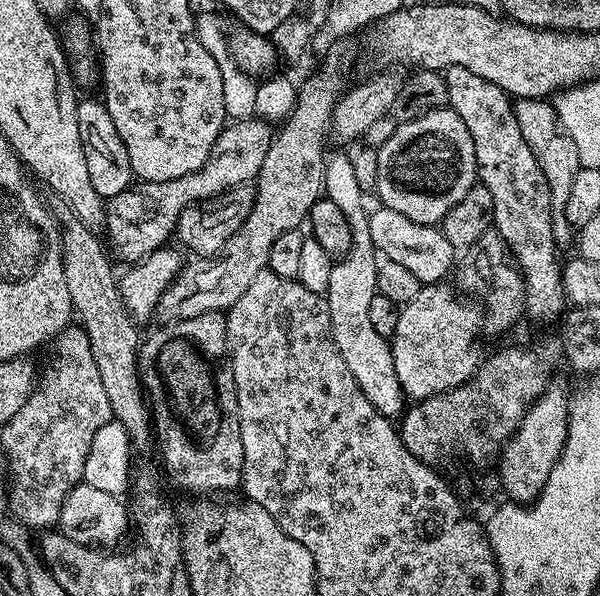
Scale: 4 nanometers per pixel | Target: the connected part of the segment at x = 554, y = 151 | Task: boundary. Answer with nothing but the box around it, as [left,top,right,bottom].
[513,98,579,245]

